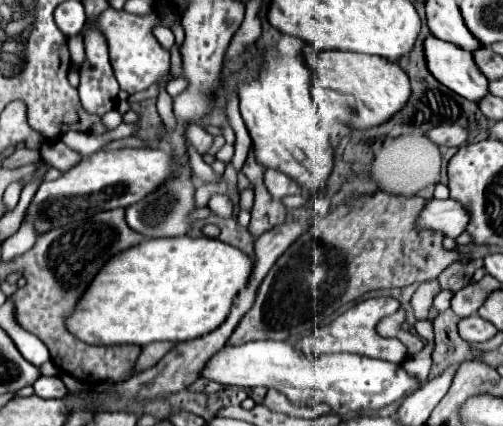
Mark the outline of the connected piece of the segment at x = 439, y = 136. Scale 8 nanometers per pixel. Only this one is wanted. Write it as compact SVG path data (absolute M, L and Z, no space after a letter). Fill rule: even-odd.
M443 124L443 126L437 126L437 128L431 128L427 132L427 136L437 144L437 146L455 146L459 148L461 144L467 142L467 132L465 128L457 126L457 124Z

